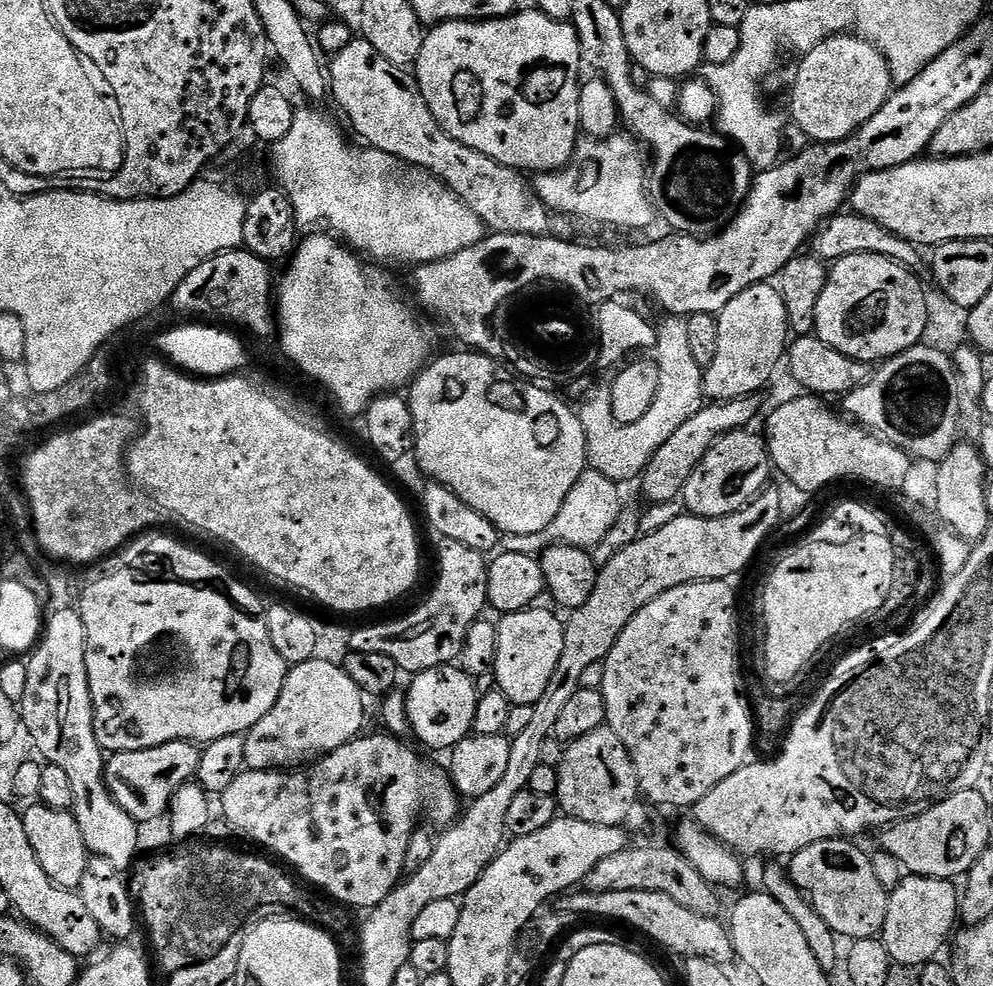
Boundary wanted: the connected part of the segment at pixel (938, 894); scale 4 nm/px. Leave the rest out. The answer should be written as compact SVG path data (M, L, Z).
M905 875L903 882L891 889L882 933L892 963L914 967L933 963L939 957L936 955L947 946L948 939L950 944L957 931L956 920L958 924L960 898L961 893L953 881L929 876Z

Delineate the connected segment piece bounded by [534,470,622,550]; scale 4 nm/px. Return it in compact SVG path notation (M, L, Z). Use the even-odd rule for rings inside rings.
M586 470L574 482L574 490L566 494L566 502L562 502L562 510L558 510L558 518L546 526L544 532L539 532L534 538L537 549L543 550L549 544L569 544L593 550L598 546L610 528L618 522L619 514L622 509L620 503L621 485L615 480L606 478L606 474L598 474L591 470Z

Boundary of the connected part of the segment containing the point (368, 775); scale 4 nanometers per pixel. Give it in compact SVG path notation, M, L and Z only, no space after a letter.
M391 734L383 735L361 735L346 746L334 750L328 756L301 767L299 770L277 770L275 772L245 770L241 772L238 778L234 778L234 782L230 782L230 786L226 786L226 790L219 797L220 808L224 811L225 818L242 835L249 836L254 843L261 844L262 847L269 848L272 852L277 852L285 860L285 862L283 861L285 865L293 864L310 883L317 884L320 888L325 888L334 899L341 900L344 904L353 904L356 908L364 908L363 910L371 909L378 902L382 902L382 898L389 896L397 884L401 883L402 877L405 875L404 859L406 858L406 846L410 842L413 832L417 831L418 828L416 819L423 812L428 812L429 818L434 823L440 824L439 826L448 826L457 819L458 813L462 808L462 804L459 804L461 801L458 799L458 793L452 787L452 781L446 775L445 769L443 772L442 769L435 768L432 764L427 764L414 749L407 748L404 742L401 742L397 737Z

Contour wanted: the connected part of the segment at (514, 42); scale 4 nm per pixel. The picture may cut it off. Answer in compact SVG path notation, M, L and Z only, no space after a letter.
M517 10L511 16L497 16L494 20L447 20L445 24L435 25L424 37L422 50L414 65L414 75L420 83L422 98L426 98L426 106L430 106L430 114L438 118L438 126L442 126L450 138L462 142L462 146L470 146L470 150L478 150L478 154L486 154L486 158L494 158L494 162L502 162L502 166L518 168L525 174L543 174L559 172L564 168L572 160L581 139L578 122L578 94L582 83L580 68L582 69L580 43L571 23L555 20L535 10Z

